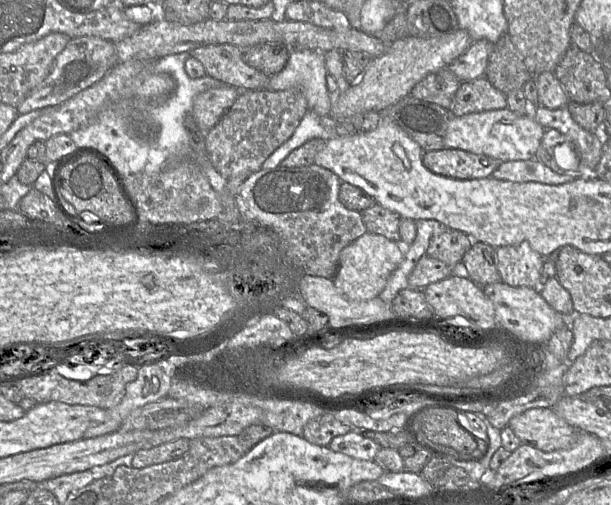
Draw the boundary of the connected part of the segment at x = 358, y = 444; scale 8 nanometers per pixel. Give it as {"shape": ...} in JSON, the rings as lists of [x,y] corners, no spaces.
{"shape":[[[349,431],[332,439],[329,448],[354,459],[373,461],[382,447],[372,439]]]}

